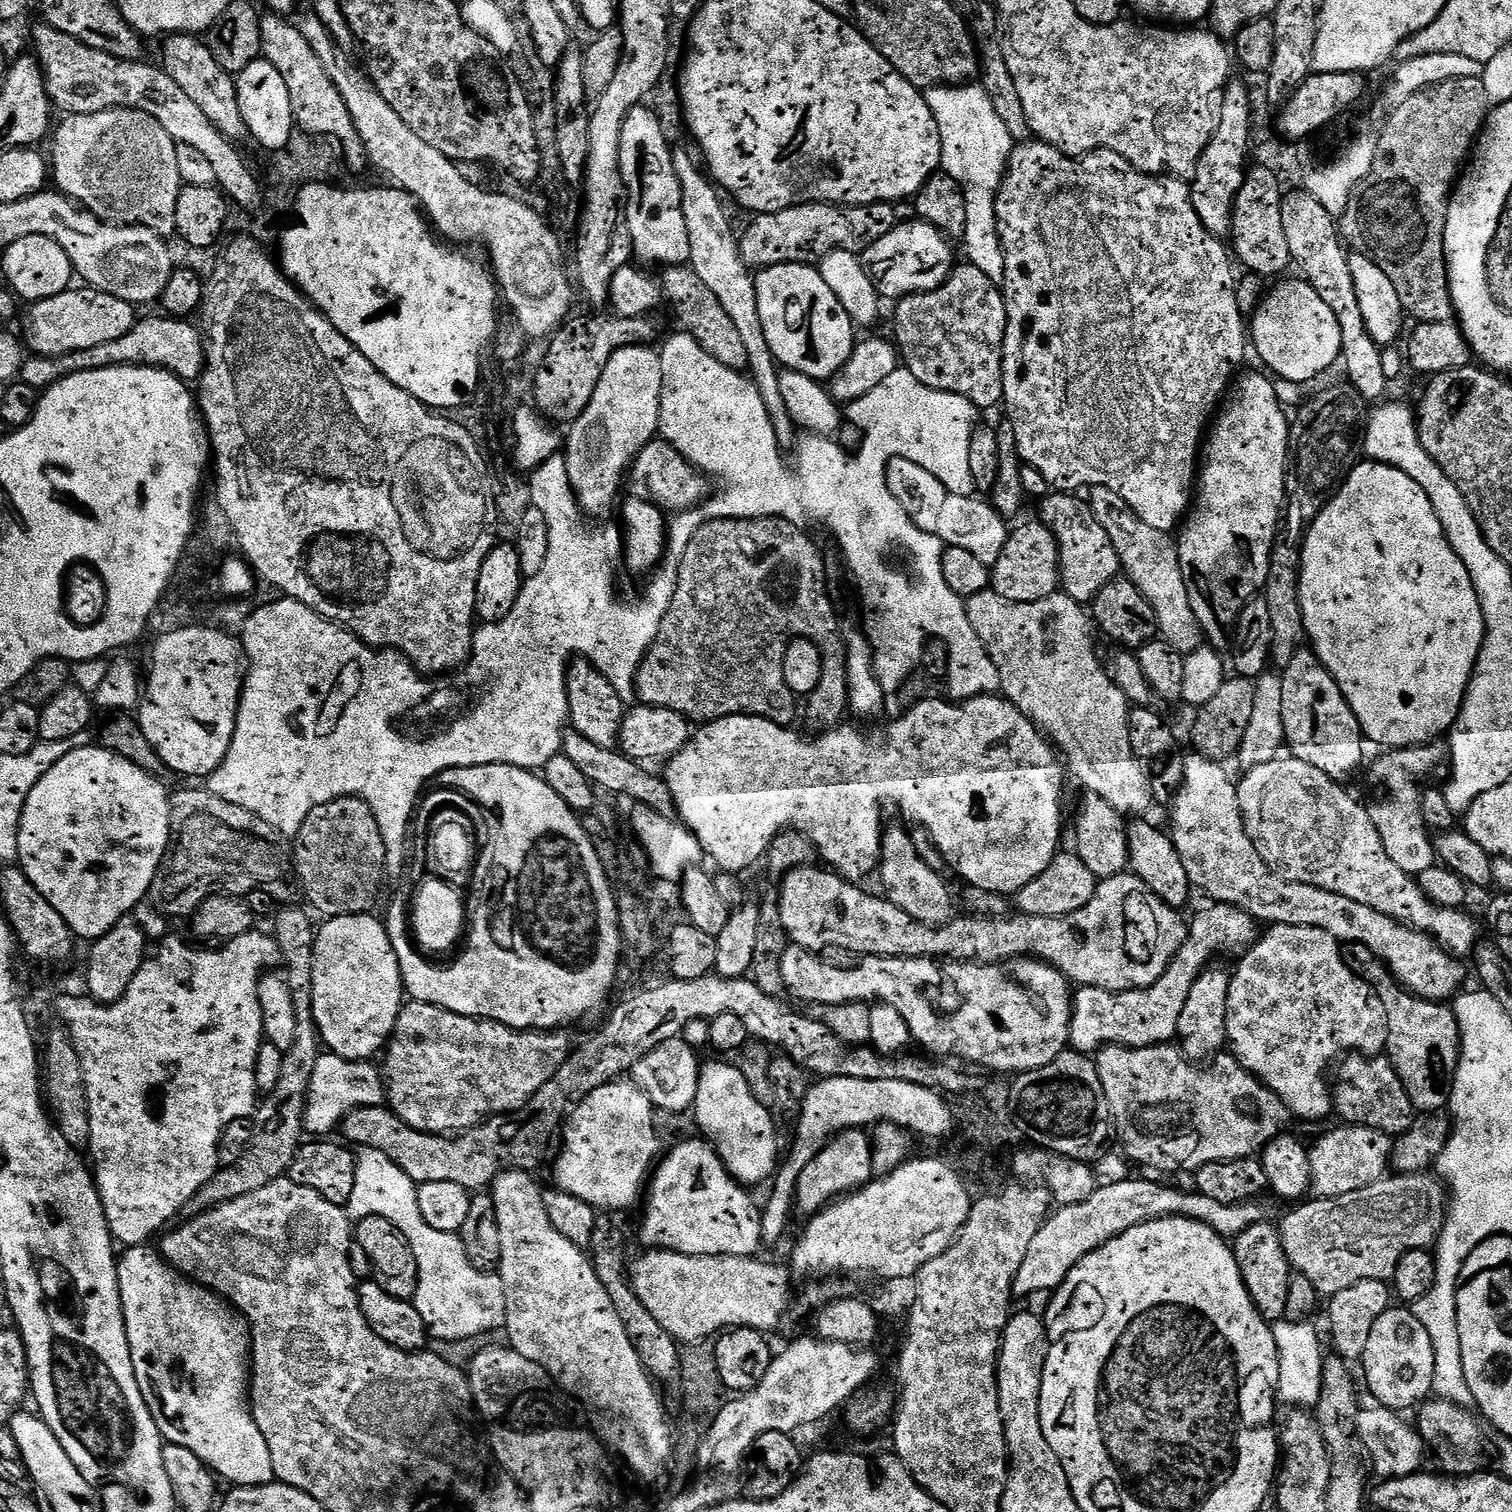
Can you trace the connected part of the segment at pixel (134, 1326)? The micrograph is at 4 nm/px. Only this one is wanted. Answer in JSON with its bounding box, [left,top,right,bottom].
[116,1246,274,1486]

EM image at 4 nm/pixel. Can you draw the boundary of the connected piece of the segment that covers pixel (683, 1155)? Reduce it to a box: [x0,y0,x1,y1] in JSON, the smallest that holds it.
[644,1138,762,1256]

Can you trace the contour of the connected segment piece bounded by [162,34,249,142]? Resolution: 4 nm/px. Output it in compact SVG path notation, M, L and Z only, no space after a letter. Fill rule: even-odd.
M172 34L163 41L164 61L162 67L174 82L178 82L180 89L202 109L202 114L210 118L213 126L233 142L249 139L248 127L240 113L236 80L233 73L222 70L218 62L214 62L214 54L210 54L207 43L196 34Z

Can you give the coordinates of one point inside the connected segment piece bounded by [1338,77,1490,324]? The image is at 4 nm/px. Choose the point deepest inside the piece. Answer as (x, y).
(1399, 214)

